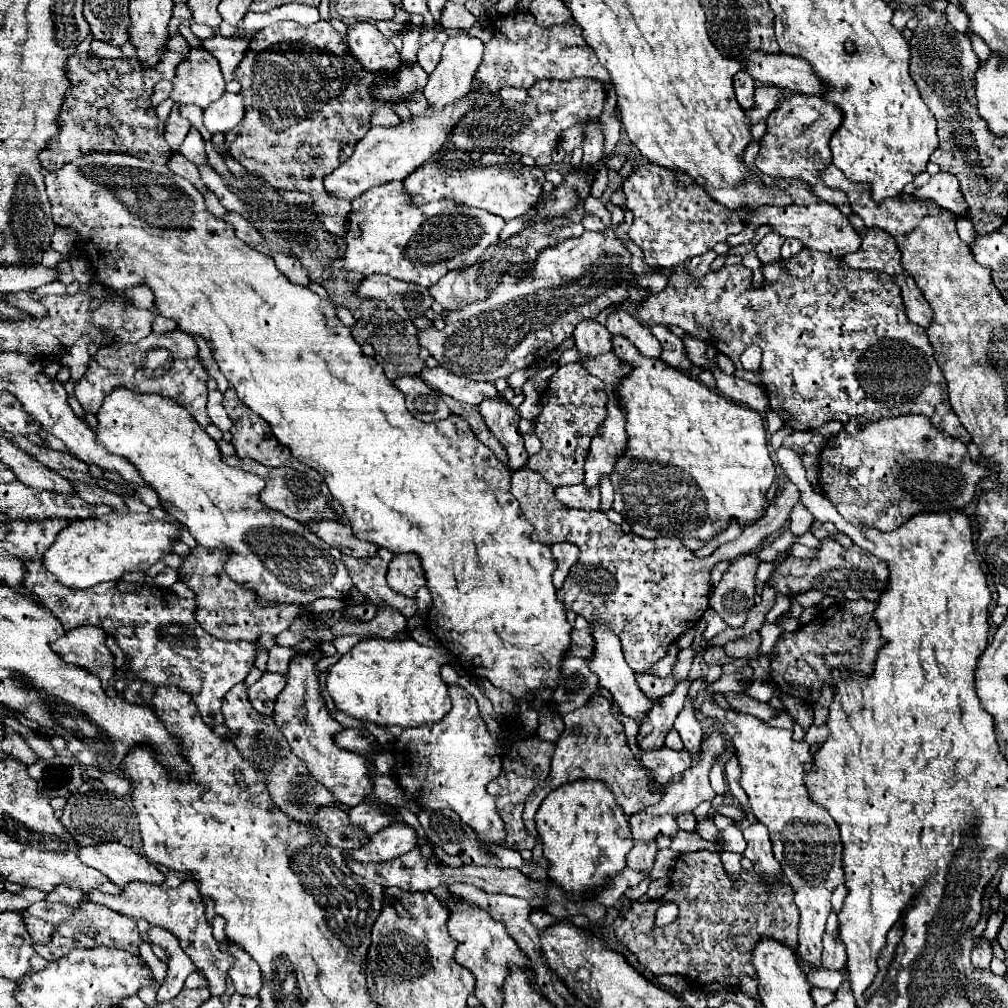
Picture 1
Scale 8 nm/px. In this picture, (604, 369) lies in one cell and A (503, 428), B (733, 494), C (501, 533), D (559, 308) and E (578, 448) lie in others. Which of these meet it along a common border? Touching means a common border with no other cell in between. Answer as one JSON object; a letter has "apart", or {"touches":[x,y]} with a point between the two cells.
{"A":"apart","B":{"touches":[621,364]},"C":"apart","D":"apart","E":{"touches":[592,374]}}

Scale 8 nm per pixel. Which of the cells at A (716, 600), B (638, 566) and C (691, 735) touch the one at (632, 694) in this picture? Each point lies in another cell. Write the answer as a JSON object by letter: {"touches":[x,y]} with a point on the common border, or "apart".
{"A":"apart","B":{"touches":[619,640]},"C":"apart"}

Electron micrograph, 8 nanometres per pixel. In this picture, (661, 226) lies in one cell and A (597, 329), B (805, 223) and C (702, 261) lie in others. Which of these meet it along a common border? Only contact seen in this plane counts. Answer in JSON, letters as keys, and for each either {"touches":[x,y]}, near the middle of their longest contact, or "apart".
{"A":"apart","B":{"touches":[736,233]},"C":{"touches":[698,254]}}

